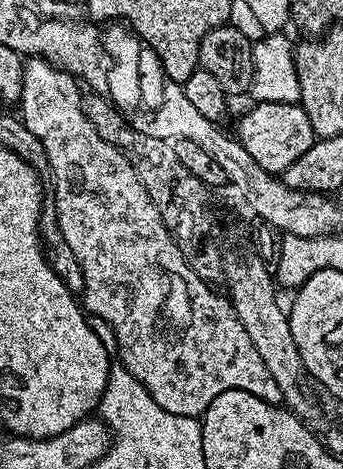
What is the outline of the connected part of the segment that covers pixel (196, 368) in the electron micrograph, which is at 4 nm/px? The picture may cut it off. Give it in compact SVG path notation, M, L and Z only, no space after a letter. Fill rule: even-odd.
M30 57L25 60L22 69L22 96L18 99L17 106L22 107L20 117L24 121L24 125L28 125L30 132L39 139L40 145L44 145L44 149L48 153L52 194L56 197L56 217L60 225L60 233L64 233L64 241L68 241L72 253L76 253L76 261L80 261L80 273L84 273L84 289L80 292L81 306L90 315L100 317L110 326L114 334L113 346L118 346L118 355L122 358L119 359L121 366L126 367L128 373L132 373L132 377L136 377L136 381L140 381L140 385L144 385L144 389L148 389L152 401L156 401L156 405L160 405L160 409L168 409L168 413L176 413L184 417L200 417L206 412L208 405L212 405L212 401L216 401L216 397L220 397L220 393L228 393L229 391L252 393L269 403L281 404L280 385L276 385L276 381L272 381L272 373L268 373L268 365L264 365L260 353L256 353L256 345L252 345L252 337L248 337L248 333L244 333L244 325L240 325L234 308L230 305L229 298L225 294L217 295L214 292L215 288L211 284L205 283L190 268L188 261L184 261L184 253L180 253L180 249L168 233L160 213L156 213L156 205L152 205L152 197L148 197L148 189L144 189L144 185L140 185L140 177L136 177L136 169L132 169L132 165L124 157L124 153L120 153L112 145L108 145L108 141L104 141L104 137L100 137L100 133L96 133L96 129L92 129L92 121L88 121L88 117L84 117L83 92L78 91L78 88L80 88L80 83L73 75L54 67L46 59Z

